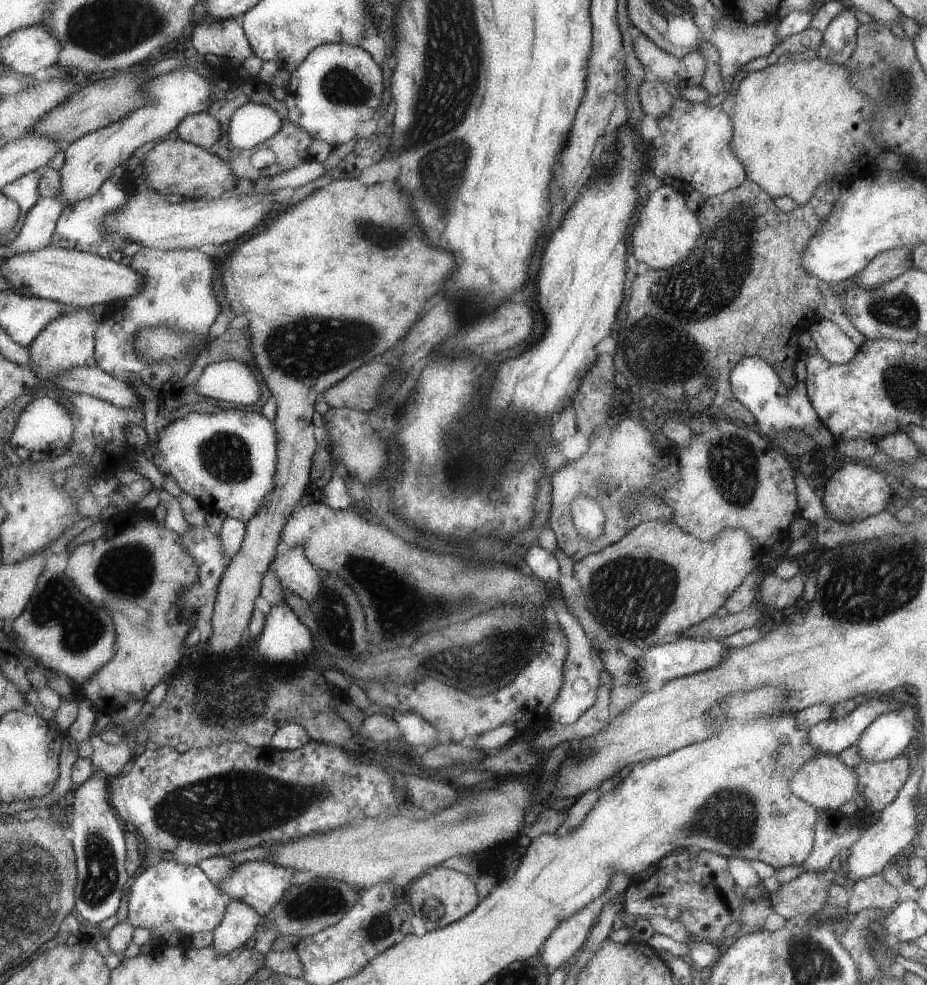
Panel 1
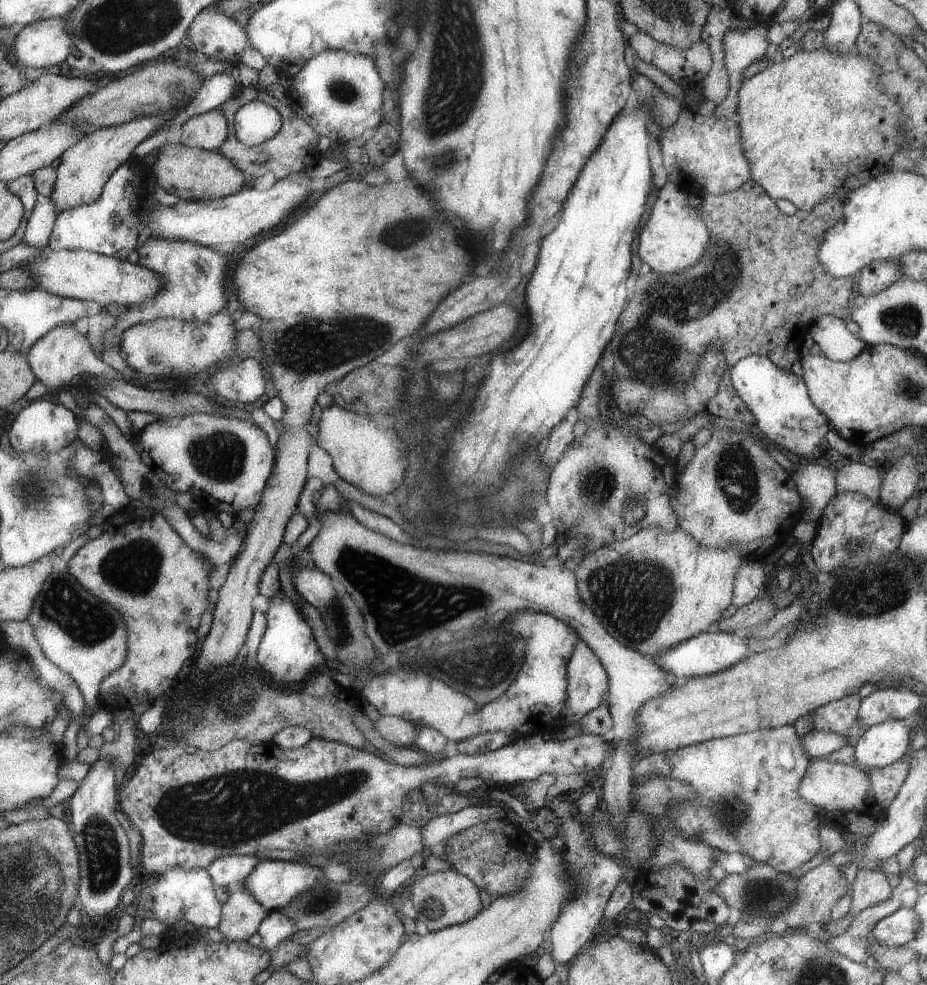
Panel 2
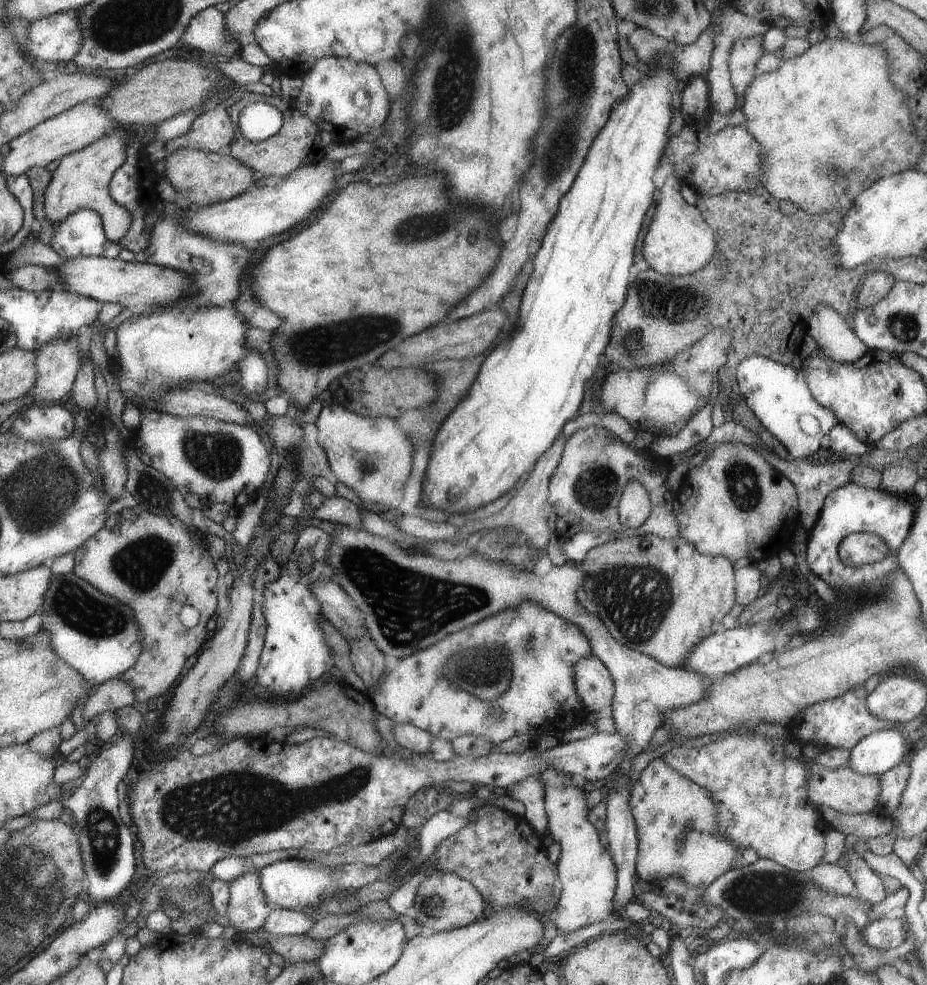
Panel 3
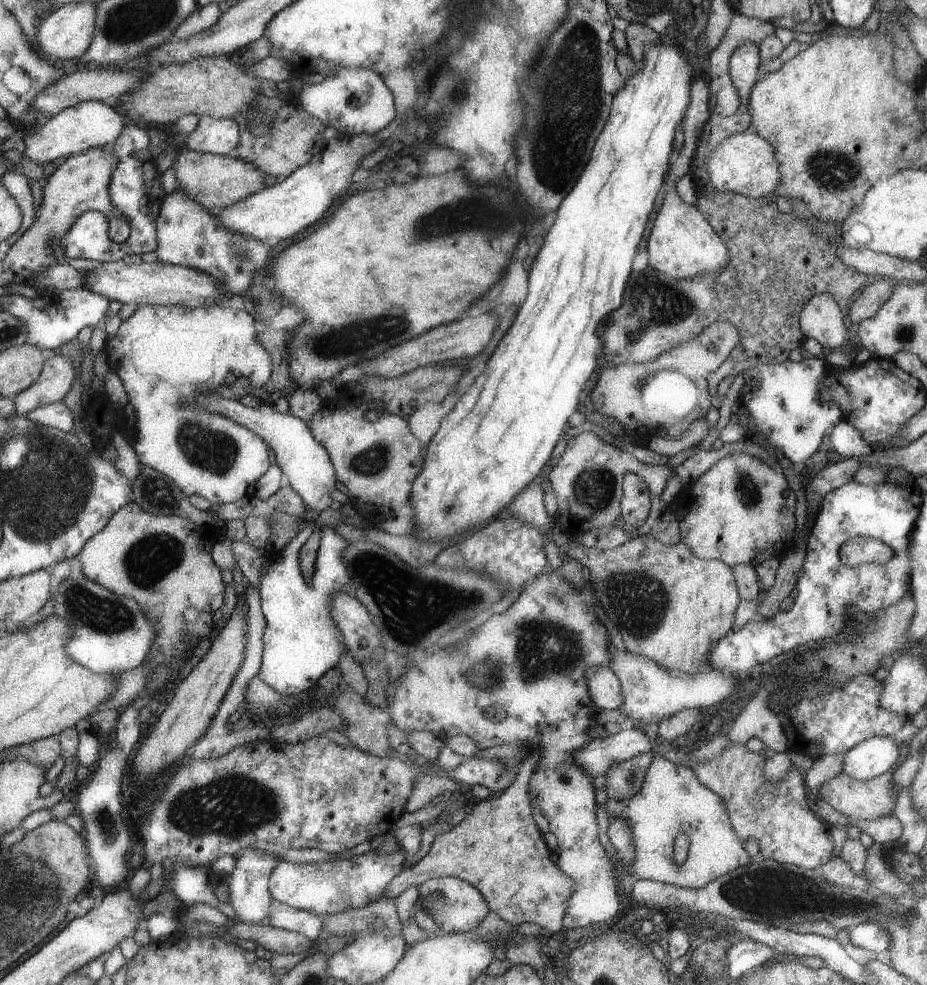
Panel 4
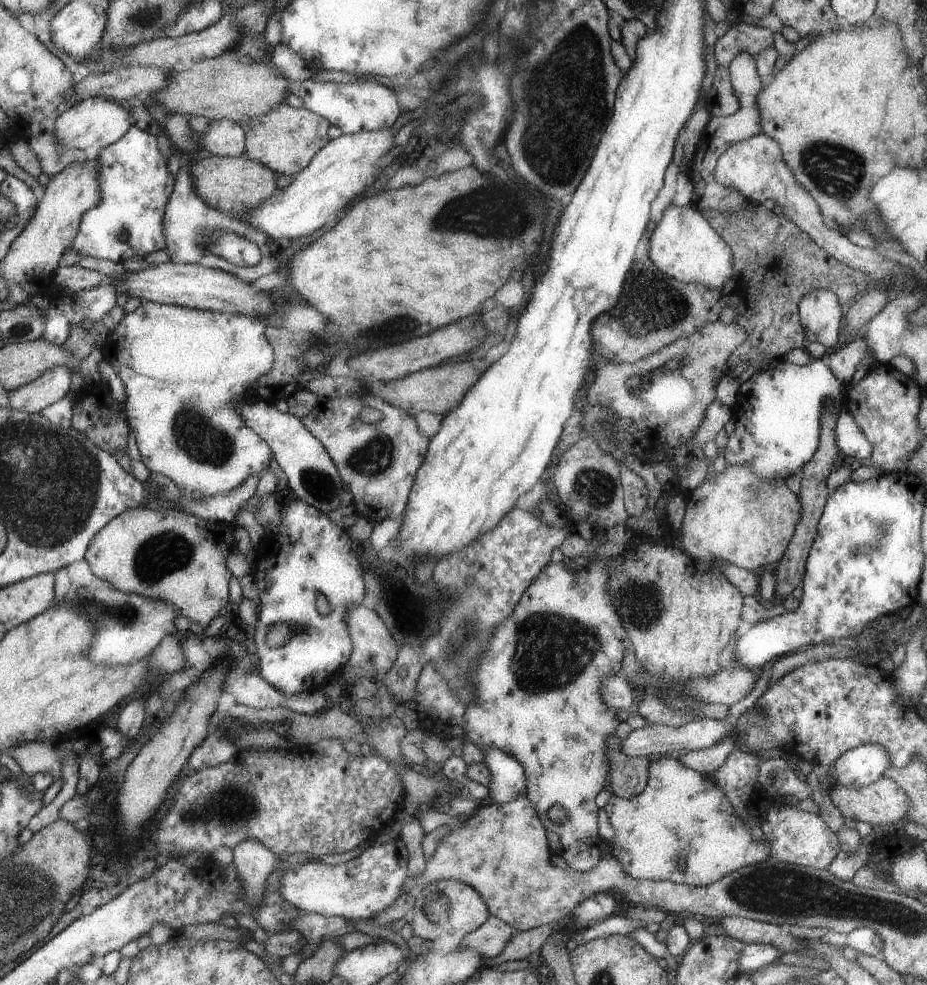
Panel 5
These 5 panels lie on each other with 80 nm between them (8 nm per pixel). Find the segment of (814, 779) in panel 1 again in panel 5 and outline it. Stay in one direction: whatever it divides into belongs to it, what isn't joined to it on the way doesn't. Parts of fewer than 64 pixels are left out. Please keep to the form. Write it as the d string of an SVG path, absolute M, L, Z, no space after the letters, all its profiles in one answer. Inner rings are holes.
M882 776L871 785L855 788L835 784L830 786L828 795L841 815L852 818L854 821L869 822L872 826L895 825L896 822L905 818L905 812L909 808L907 796L903 790L892 779Z

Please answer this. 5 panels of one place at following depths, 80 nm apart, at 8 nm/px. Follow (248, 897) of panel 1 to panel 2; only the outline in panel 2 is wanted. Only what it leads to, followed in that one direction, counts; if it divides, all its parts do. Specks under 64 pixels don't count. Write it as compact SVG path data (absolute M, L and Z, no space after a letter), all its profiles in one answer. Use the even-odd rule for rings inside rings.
M263 861L254 868L254 871L244 881L244 887L252 892L269 912L282 911L293 902L295 895L301 894L314 886L327 881L323 877L321 867L306 865L295 861Z

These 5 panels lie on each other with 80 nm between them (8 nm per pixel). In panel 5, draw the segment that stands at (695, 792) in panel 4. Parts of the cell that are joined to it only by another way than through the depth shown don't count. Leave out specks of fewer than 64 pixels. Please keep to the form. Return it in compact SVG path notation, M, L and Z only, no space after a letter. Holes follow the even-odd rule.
M672 755L650 758L645 788L630 799L611 794L602 809L614 832L609 846L611 855L620 862L627 876L638 881L669 881L702 887L744 866L771 858L770 846L763 840L763 836L757 840L751 839L750 829L737 816L722 790L706 775L684 767ZM679 858L684 862L683 870L677 867Z

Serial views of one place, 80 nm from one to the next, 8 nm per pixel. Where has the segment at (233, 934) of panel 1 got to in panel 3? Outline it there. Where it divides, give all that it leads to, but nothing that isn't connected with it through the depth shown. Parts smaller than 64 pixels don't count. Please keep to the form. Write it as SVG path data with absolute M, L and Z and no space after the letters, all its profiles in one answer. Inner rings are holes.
M245 872L230 882L230 899L228 902L227 912L225 916L220 919L219 924L233 927L237 932L244 932L247 934L249 931L254 931L263 928L266 923L267 917L271 914L272 906L265 894L260 879L260 872Z

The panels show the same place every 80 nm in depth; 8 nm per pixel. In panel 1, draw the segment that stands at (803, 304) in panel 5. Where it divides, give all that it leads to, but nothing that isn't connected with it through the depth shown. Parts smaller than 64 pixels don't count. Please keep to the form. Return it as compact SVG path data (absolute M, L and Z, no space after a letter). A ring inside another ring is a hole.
M819 319L808 326L819 356L831 364L843 366L853 358L858 346L833 322Z

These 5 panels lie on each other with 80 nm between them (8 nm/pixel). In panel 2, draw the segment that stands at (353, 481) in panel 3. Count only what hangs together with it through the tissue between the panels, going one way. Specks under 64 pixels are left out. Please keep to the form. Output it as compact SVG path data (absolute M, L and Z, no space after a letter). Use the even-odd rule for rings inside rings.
M335 404L322 408L315 441L331 457L332 467L339 478L365 494L385 498L403 480L407 466L405 444L395 436L391 427L377 428L370 415L360 415Z

